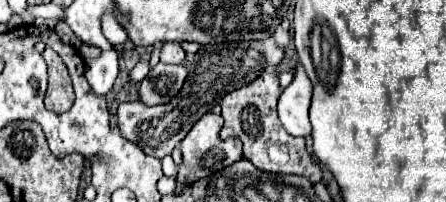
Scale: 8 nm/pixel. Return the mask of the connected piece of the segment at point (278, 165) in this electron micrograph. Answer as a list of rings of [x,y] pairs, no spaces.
[[[265,72],[255,82],[225,94],[221,100],[221,108],[223,108],[221,116],[225,120],[223,134],[237,136],[243,142],[243,158],[247,158],[251,164],[255,164],[263,172],[299,174],[309,178],[311,182],[321,182],[323,172],[319,164],[315,164],[311,154],[307,152],[305,140],[287,134],[285,128],[281,126],[281,120],[277,116],[277,100],[281,92],[283,88],[279,86],[279,74]]]

